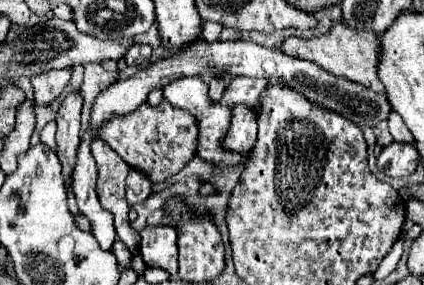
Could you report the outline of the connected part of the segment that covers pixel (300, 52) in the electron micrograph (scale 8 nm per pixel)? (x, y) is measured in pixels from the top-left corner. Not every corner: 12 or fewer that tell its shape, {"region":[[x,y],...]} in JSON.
{"region":[[344,22],[280,50],[374,92],[378,34]]}

